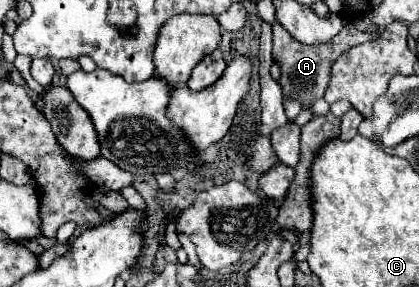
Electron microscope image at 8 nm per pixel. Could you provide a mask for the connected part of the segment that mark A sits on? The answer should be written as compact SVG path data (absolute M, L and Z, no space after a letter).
M272 23L272 31L274 31L274 49L272 49L272 57L274 61L280 65L280 87L284 97L296 99L298 103L302 103L304 107L312 105L316 99L324 97L324 91L328 87L330 81L330 67L332 63L350 47L360 45L360 43L368 43L368 41L376 41L380 39L380 33L362 33L358 31L354 25L344 27L334 41L322 43L322 45L304 45L300 41L294 41L294 37L290 37L290 33L286 33L284 27L280 27L278 23Z

